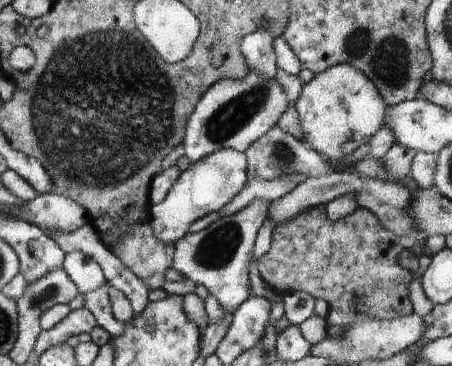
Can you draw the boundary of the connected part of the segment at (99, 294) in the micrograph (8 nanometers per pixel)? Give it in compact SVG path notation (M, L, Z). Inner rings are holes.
M106 281L102 287L96 288L93 292L86 295L85 308L95 315L98 325L105 329L113 338L123 334L127 324L119 322L112 313L112 304L109 291L111 285Z

